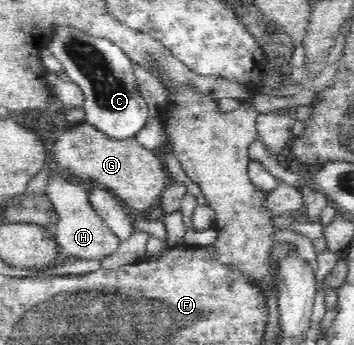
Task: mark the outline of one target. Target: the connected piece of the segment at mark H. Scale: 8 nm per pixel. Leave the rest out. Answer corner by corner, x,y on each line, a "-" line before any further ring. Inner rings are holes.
54,171
46,181
46,195
50,198
55,211
59,215
54,238
58,243
60,253
69,258
102,261
104,257
118,252
121,239
109,227
106,227
101,217
94,213
94,210
90,207
90,202
87,200
87,193
88,190
85,190
78,181
67,175
62,175
58,171

